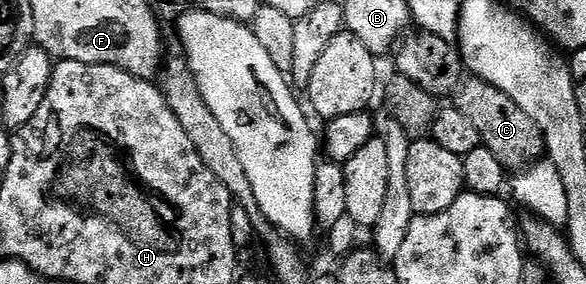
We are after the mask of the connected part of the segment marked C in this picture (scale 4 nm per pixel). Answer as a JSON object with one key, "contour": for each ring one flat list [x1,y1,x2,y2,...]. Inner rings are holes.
{"contour":[[467,77,455,90,452,105,467,116,476,130,480,132,482,145,495,155,496,160,500,161,506,171,520,172,545,155,545,142,539,126,506,93,500,92,498,88,485,82,483,78]]}

